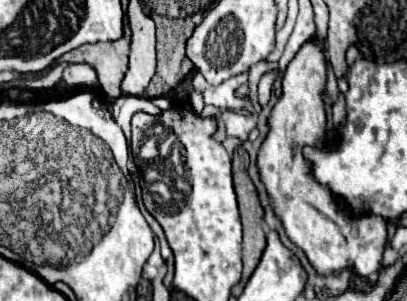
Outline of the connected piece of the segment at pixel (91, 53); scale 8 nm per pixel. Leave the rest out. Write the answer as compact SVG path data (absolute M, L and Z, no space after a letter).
M124 21L123 39L115 43L93 43L83 45L75 51L63 55L63 63L87 63L95 69L103 93L111 99L121 97L121 81L127 71L131 31L128 22Z

